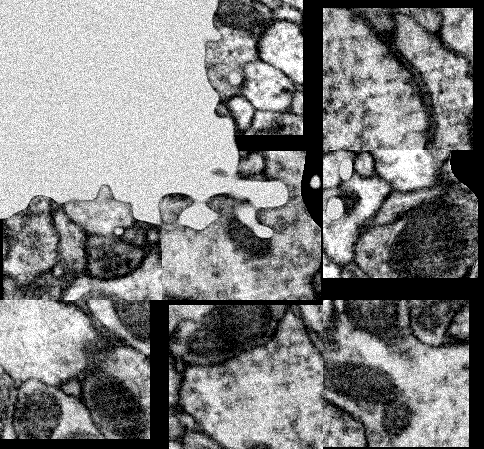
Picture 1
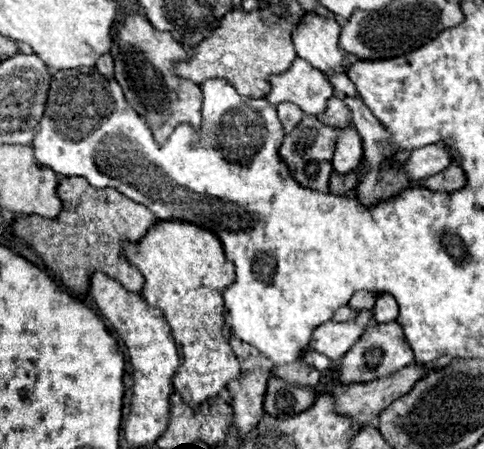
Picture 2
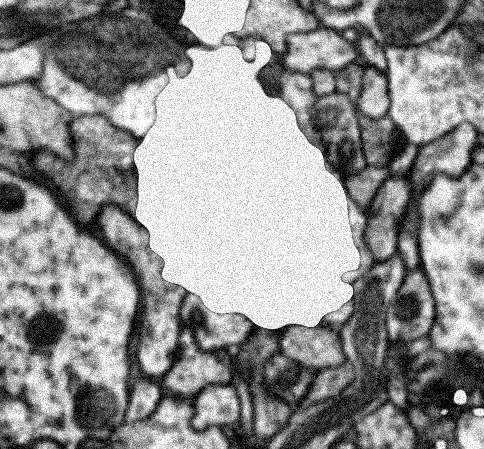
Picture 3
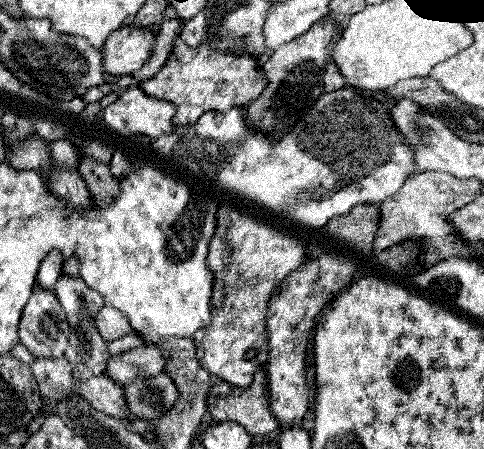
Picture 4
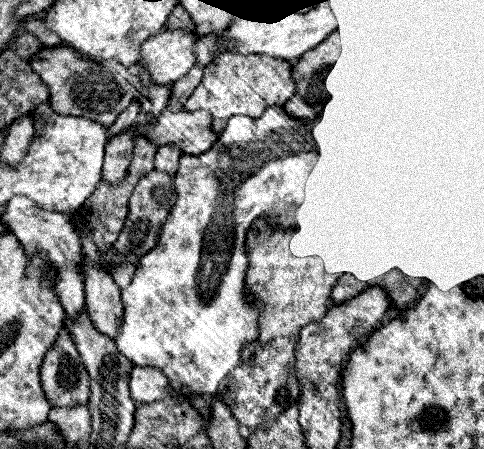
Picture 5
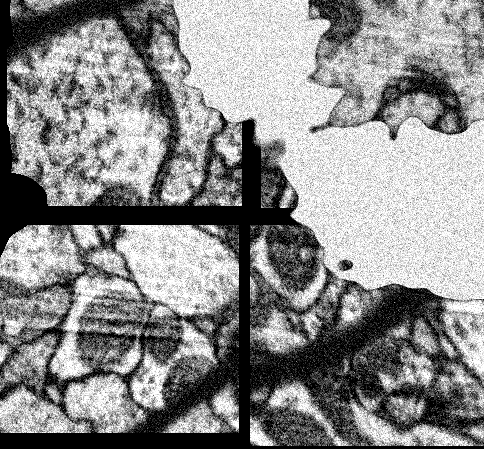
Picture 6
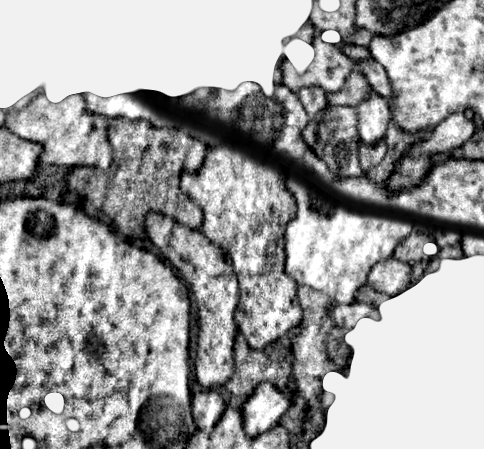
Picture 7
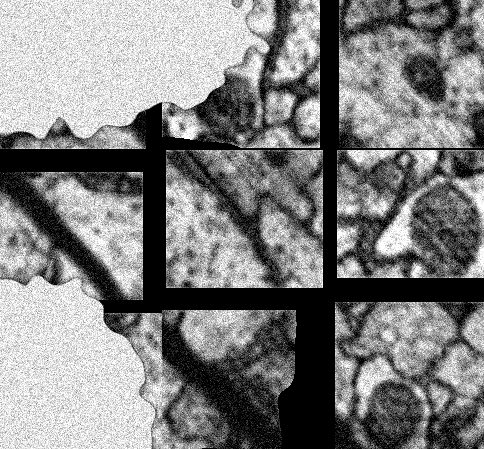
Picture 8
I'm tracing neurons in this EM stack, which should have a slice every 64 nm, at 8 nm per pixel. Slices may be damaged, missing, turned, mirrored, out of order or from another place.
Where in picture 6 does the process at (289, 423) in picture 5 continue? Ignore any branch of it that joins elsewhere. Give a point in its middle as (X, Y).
(237, 196)

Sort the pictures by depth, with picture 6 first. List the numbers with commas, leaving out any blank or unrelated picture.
6, 1, 8, 2, 7, 4, 3, 5

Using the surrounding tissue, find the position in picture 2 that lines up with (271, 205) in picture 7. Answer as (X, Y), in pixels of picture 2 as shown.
(210, 269)

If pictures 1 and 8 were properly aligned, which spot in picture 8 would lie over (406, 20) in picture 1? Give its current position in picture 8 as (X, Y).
(276, 215)

